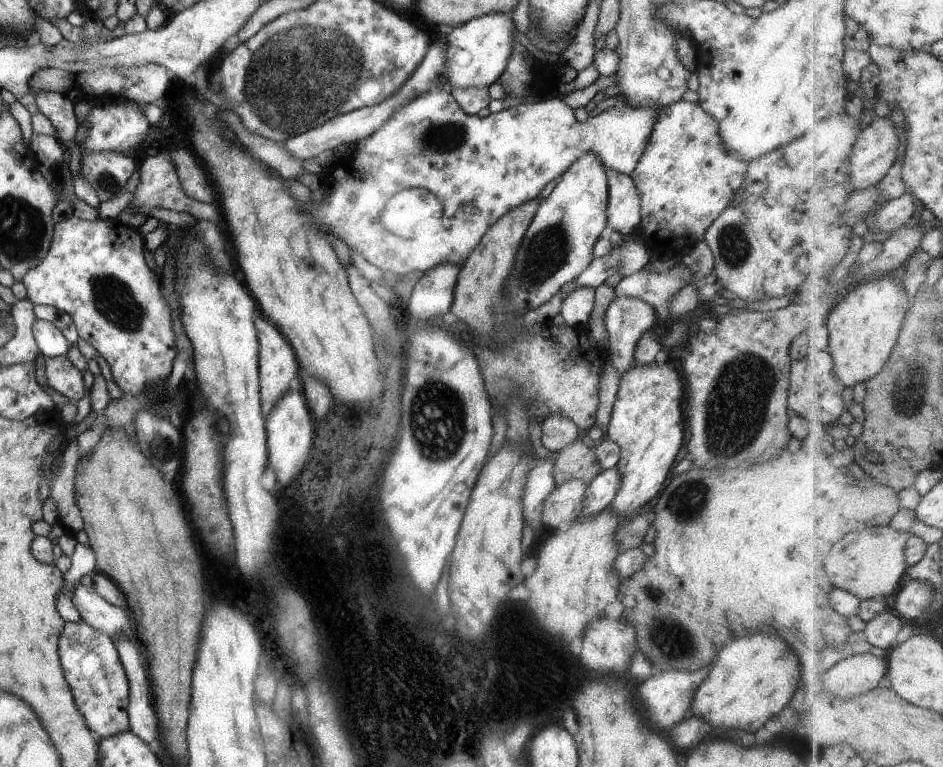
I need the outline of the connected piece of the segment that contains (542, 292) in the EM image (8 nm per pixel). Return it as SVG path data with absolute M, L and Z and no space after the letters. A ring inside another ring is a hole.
M586 152L575 158L555 188L539 203L519 241L500 292L507 311L523 315L541 306L588 266L594 258L593 244L606 227L607 198L607 170L599 156Z

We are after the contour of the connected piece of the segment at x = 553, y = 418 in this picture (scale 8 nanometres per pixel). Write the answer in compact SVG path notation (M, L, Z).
M550 414L540 422L541 444L553 454L569 446L571 442L580 438L575 424L561 414Z

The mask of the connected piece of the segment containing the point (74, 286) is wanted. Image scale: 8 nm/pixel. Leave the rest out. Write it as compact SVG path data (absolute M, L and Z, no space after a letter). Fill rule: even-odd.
M73 216L64 222L55 223L53 226L53 235L51 236L50 246L47 248L47 253L43 256L43 260L33 266L31 270L27 270L23 276L21 276L21 283L25 287L27 293L26 298L35 305L47 305L61 310L66 313L71 321L75 325L79 338L82 338L94 348L99 355L103 357L103 360L108 364L109 370L112 374L114 383L120 388L121 392L125 395L136 395L139 393L147 383L156 381L157 379L165 379L172 369L173 356L175 356L177 348L175 348L175 342L173 342L173 331L171 330L171 318L170 308L167 302L161 296L159 291L160 284L159 278L155 278L155 272L145 264L145 256L141 249L143 248L143 238L139 234L137 228L120 223L116 218L114 219L102 219L100 217L94 218L90 221L79 220L77 216Z

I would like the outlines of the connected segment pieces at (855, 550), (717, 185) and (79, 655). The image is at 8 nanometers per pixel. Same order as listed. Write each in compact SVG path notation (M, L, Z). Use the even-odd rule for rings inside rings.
M891 526L870 527L863 531L852 531L835 546L827 556L827 573L834 587L847 590L861 600L871 600L895 594L901 586L903 576L908 574L906 547L912 534L899 532Z
M681 99L675 103L663 106L655 114L653 130L644 146L643 153L635 168L631 170L630 178L639 194L640 222L635 232L645 244L663 244L669 234L669 242L679 238L677 242L689 248L703 239L705 230L713 220L732 203L732 195L740 188L748 162L735 158L736 154L727 154L723 150L721 138L717 134L717 122L703 112L696 103L684 102Z
M79 619L79 622L64 622L58 642L57 655L63 678L71 690L73 702L83 717L85 726L98 739L126 731L128 680L110 636Z

